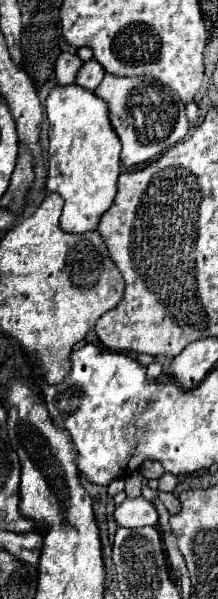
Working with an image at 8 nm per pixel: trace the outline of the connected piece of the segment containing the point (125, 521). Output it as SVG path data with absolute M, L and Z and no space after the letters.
M138 497L138 499L126 499L122 505L116 507L114 511L114 519L120 527L154 527L158 525L158 513L156 513L156 507L146 501L144 497Z

